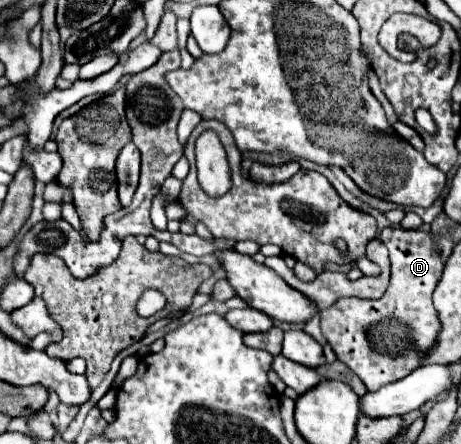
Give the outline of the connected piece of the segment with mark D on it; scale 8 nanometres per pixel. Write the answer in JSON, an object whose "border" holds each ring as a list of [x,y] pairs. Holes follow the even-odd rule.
{"border":[[[388,227],[380,233],[380,239],[386,243],[392,263],[386,293],[380,299],[338,299],[332,307],[320,311],[322,335],[330,343],[336,357],[364,381],[368,391],[376,391],[378,387],[394,383],[414,371],[418,367],[418,359],[422,359],[422,355],[426,355],[426,351],[430,351],[430,347],[434,347],[438,341],[438,331],[442,325],[438,323],[438,315],[432,305],[432,293],[444,269],[444,259],[434,241],[438,237],[430,231],[404,231],[398,227]],[[390,317],[402,323],[394,323]],[[376,323],[378,327],[372,327]],[[368,331],[370,341],[378,339],[382,351],[368,341]]]}

